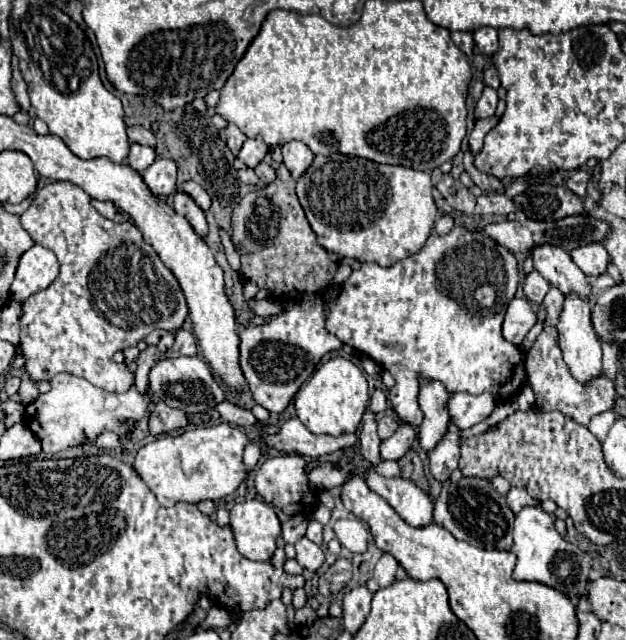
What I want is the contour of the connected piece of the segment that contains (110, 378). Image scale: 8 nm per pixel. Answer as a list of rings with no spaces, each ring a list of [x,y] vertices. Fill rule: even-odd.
[[[56,181],[42,187],[28,211],[22,213],[22,227],[30,233],[34,243],[48,247],[60,261],[64,271],[64,281],[54,281],[48,289],[36,293],[28,301],[22,303],[20,317],[20,351],[26,359],[26,373],[34,381],[50,381],[56,373],[70,373],[82,379],[88,379],[96,385],[130,385],[134,383],[134,375],[126,369],[126,365],[118,365],[112,361],[116,351],[126,347],[134,347],[140,339],[152,333],[156,327],[166,331],[180,329],[186,315],[186,299],[176,283],[172,271],[160,261],[152,245],[148,245],[140,233],[140,229],[126,221],[114,223],[102,217],[90,203],[90,197],[74,183]],[[96,267],[96,289],[92,289],[90,275]]]

